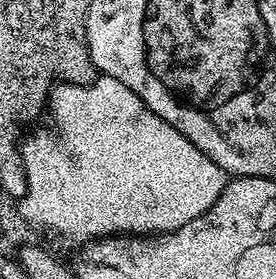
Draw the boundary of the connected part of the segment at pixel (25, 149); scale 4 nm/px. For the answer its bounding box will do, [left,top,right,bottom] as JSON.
[19,75,227,243]

